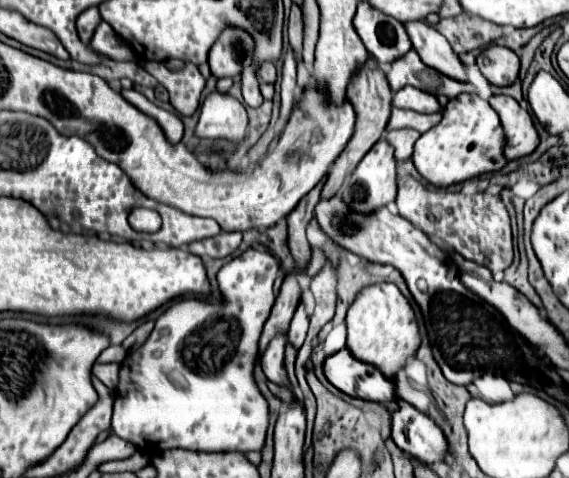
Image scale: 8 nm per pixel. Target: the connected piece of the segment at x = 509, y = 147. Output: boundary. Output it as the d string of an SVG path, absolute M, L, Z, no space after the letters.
M492 96L490 106L500 116L502 128L508 138L508 144L504 148L506 158L518 160L530 156L540 144L532 116L510 96Z

